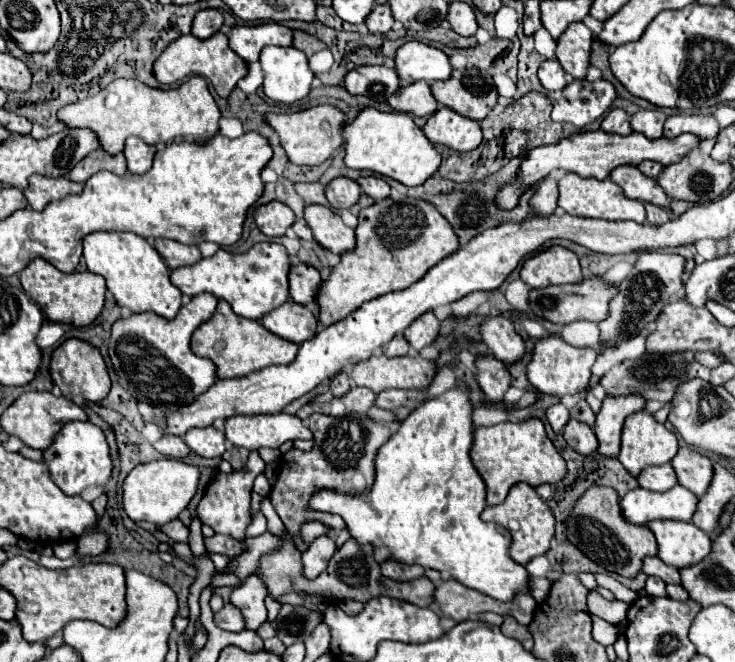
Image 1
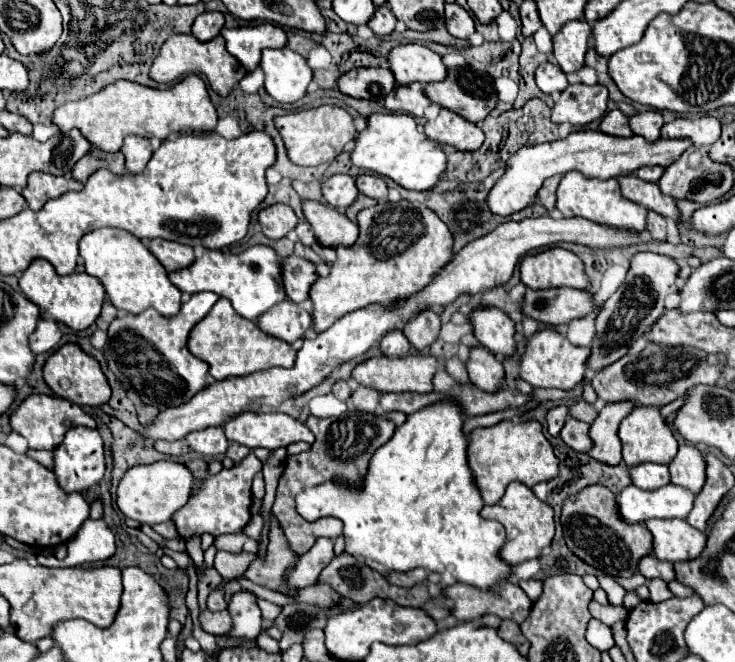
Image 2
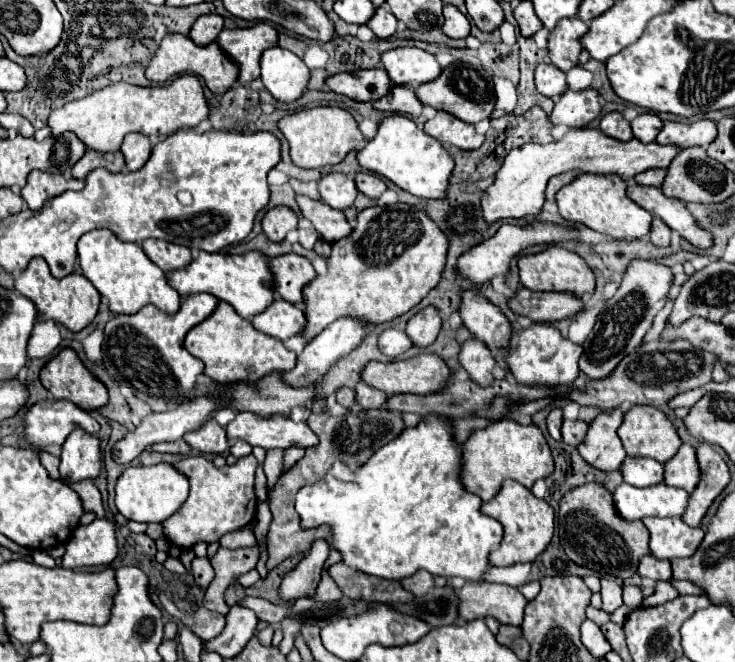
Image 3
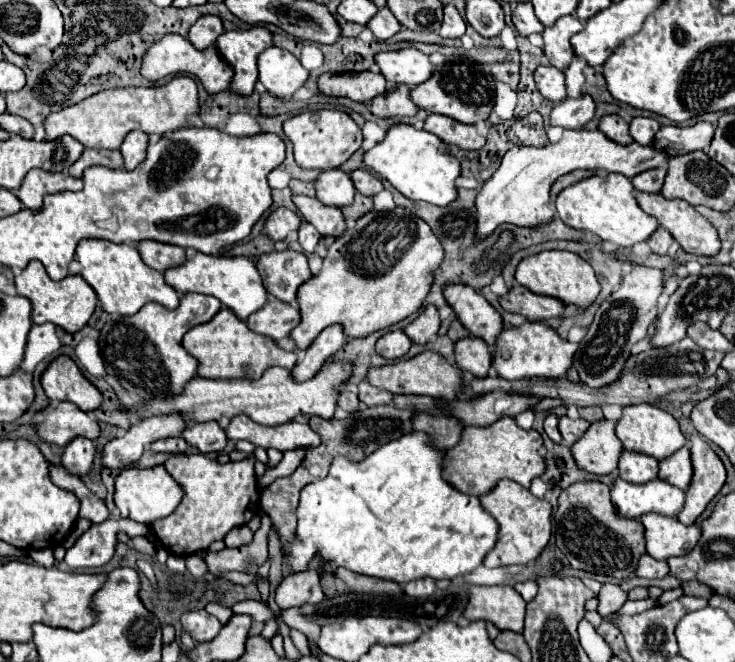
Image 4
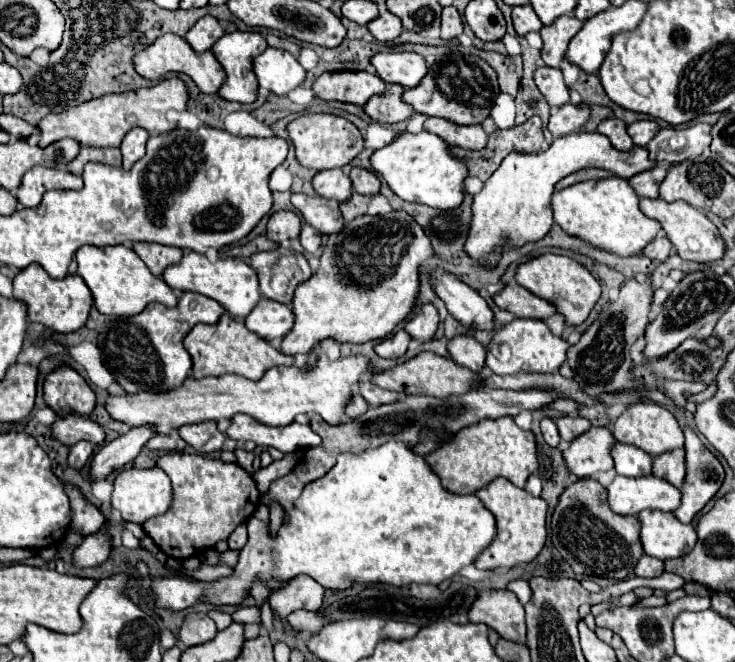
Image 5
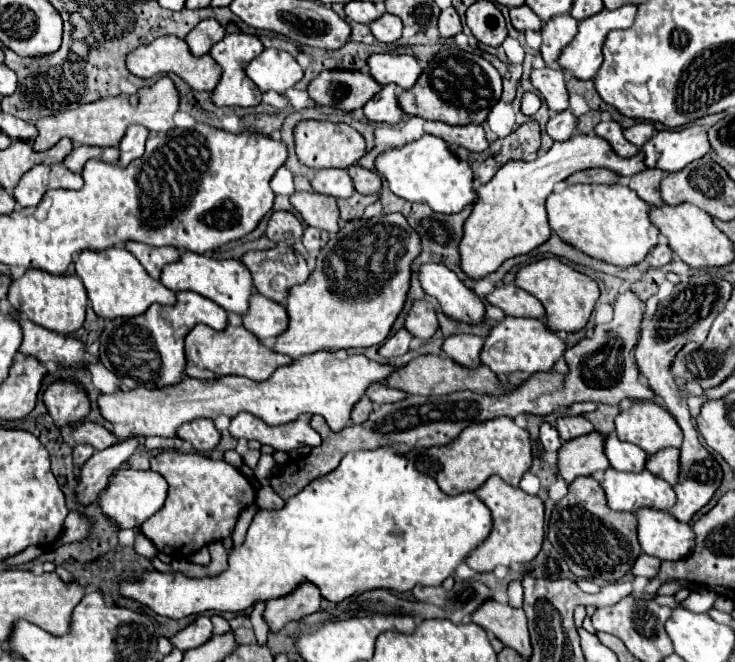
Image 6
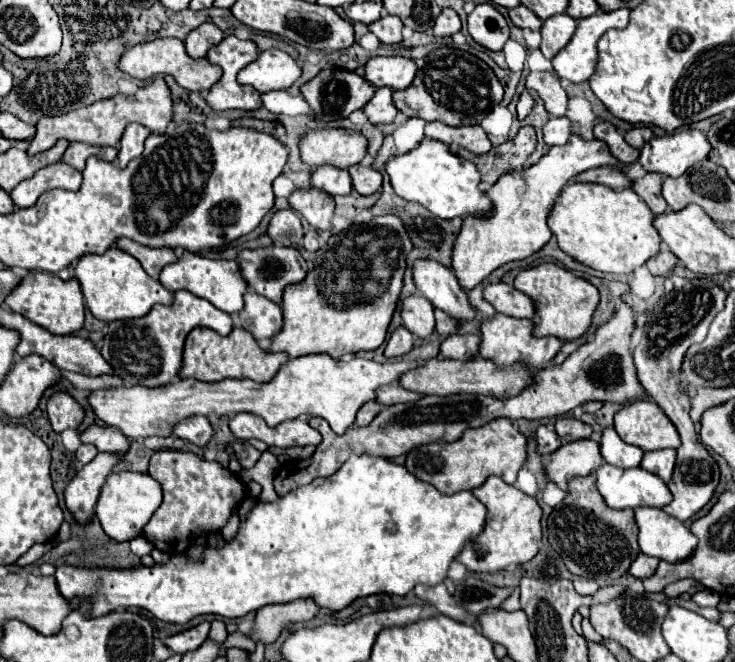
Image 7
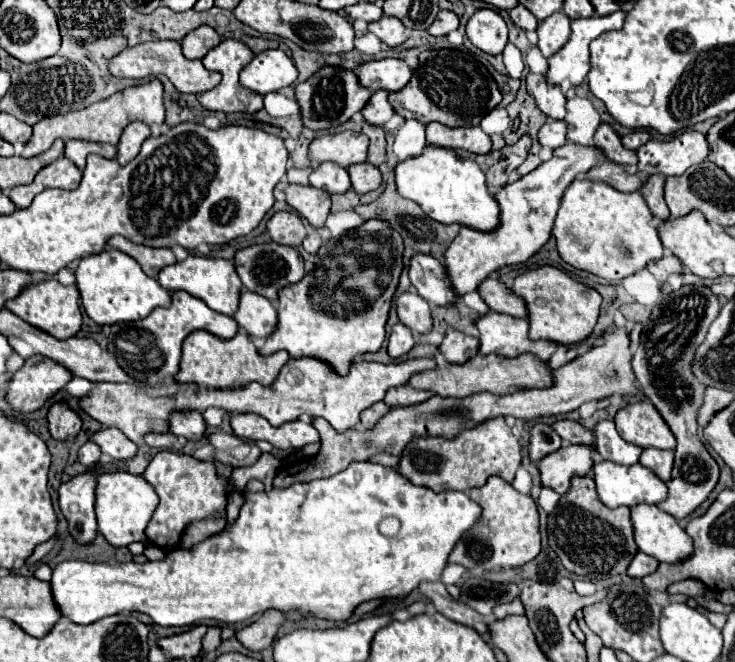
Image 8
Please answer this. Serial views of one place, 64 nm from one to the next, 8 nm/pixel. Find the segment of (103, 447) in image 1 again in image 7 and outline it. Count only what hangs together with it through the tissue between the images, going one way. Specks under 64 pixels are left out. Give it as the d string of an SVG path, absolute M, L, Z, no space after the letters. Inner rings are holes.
M82 444L78 450L76 450L76 460L80 464L88 464L94 460L94 456L98 454L98 450L92 446L92 444Z

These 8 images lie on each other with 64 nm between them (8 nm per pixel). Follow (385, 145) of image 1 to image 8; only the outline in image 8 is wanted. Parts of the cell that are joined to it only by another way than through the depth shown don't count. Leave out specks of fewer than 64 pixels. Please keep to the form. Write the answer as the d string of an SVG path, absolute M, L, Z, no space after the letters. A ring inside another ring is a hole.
M426 146L418 158L408 158L396 166L396 186L400 196L414 200L440 224L460 224L478 232L492 232L500 224L500 208L486 188L486 176L470 158L460 158L454 150Z

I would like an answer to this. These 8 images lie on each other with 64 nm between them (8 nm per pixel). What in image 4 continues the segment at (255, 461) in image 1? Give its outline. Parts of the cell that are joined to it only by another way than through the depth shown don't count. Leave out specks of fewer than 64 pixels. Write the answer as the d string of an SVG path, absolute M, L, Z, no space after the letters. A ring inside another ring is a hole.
M176 454L170 456L162 466L184 490L180 506L170 516L148 524L170 554L186 558L200 550L208 550L214 540L224 540L232 528L248 524L260 510L254 458L220 464L218 460L210 460L204 454Z

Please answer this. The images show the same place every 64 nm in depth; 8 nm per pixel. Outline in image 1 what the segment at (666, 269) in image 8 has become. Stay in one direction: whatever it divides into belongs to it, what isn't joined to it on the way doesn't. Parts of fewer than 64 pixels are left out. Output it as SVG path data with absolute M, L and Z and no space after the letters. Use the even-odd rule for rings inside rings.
M646 204L646 222L650 226L662 226L668 222L668 212L662 208L656 208L654 204Z

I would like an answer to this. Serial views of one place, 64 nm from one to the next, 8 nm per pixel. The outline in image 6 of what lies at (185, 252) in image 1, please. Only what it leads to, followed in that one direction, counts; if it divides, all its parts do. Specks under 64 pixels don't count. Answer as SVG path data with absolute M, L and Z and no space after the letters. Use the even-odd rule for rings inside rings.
M126 242L124 248L140 260L140 264L146 268L146 272L152 278L158 278L160 270L166 264L180 260L180 252L176 248L170 248L170 246L156 248L156 246L146 246L146 244L140 244L140 242Z

